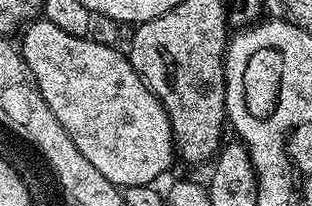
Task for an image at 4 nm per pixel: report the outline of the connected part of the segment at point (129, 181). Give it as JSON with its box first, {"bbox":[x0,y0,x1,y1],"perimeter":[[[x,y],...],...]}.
{"bbox":[18,16,174,188],"perimeter":[[[40,16],[23,27],[18,38],[18,49],[42,92],[42,100],[46,100],[50,112],[58,116],[58,124],[66,128],[70,140],[78,144],[78,152],[82,152],[82,156],[86,156],[86,160],[90,160],[90,164],[94,164],[106,180],[113,182],[117,188],[155,183],[155,178],[162,177],[171,168],[174,159],[172,125],[168,114],[154,92],[150,92],[138,76],[127,53],[94,39],[92,36],[70,36],[70,32],[62,32],[62,28]]]}

